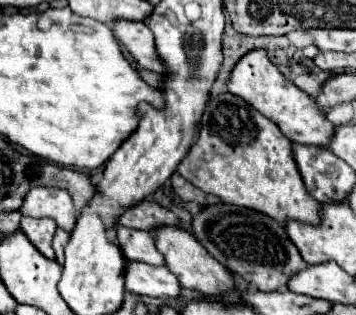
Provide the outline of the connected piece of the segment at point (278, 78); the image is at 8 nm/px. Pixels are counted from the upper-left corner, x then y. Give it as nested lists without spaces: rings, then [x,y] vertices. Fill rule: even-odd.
[[[253,50],[243,60],[239,60],[229,80],[229,92],[247,100],[255,110],[259,110],[263,116],[273,120],[291,142],[329,148],[335,126],[325,118],[321,108],[317,108],[315,98],[299,90],[291,80],[287,80],[277,70],[277,66],[269,60],[265,50]]]

